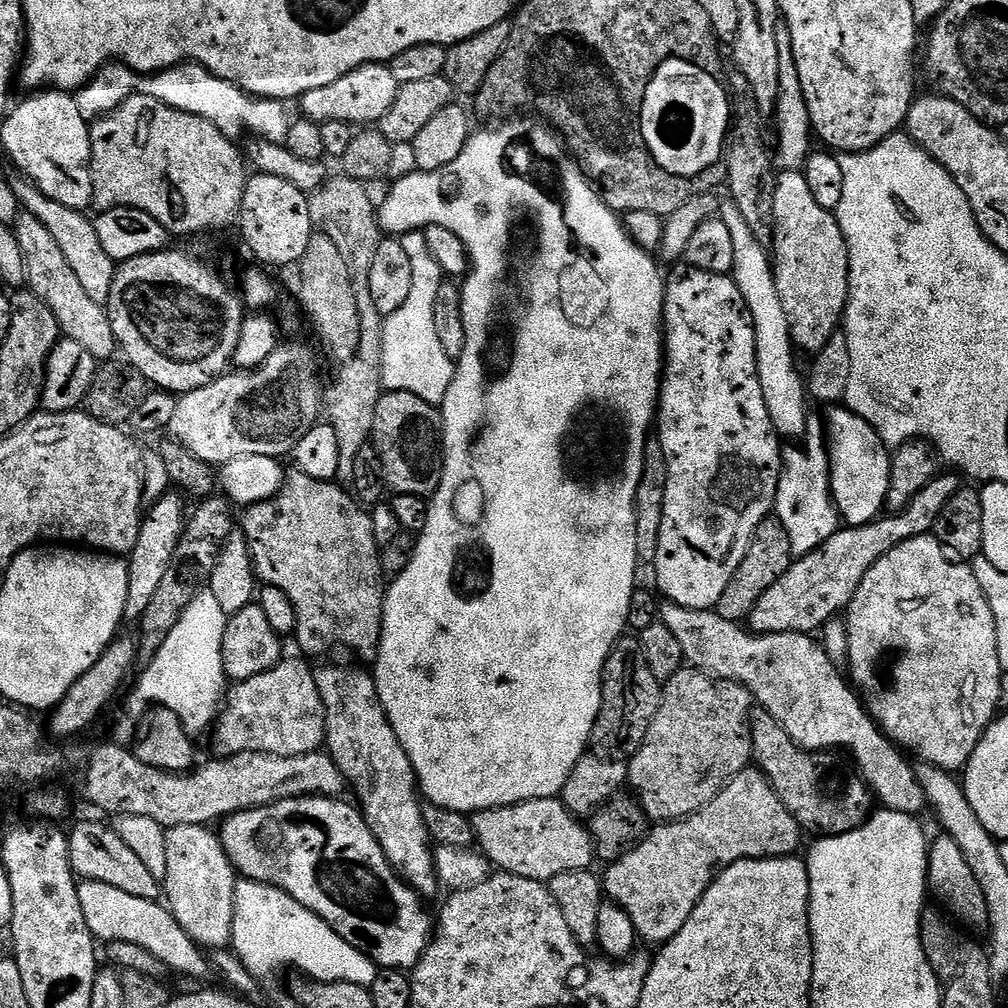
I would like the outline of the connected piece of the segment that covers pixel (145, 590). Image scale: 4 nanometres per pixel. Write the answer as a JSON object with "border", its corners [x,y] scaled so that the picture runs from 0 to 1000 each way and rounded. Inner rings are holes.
{"border":[[[164,490],[144,507],[139,518],[137,538],[133,538],[133,546],[126,553],[127,557],[127,584],[125,585],[124,616],[138,617],[149,602],[150,595],[161,578],[165,565],[169,565],[169,558],[173,558],[173,546],[177,546],[177,538],[183,529],[185,519],[184,493],[179,490]]]}

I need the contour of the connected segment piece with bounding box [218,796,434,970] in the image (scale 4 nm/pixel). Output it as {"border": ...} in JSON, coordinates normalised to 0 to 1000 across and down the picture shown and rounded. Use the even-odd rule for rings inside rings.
{"border":[[[301,790],[237,806],[217,818],[218,835],[241,872],[255,873],[288,887],[292,895],[319,911],[347,938],[365,948],[370,957],[378,961],[408,962],[431,928],[430,910],[425,910],[424,903],[417,898],[419,890],[393,868],[383,847],[379,847],[379,839],[363,819],[356,801],[343,795],[328,790]]]}

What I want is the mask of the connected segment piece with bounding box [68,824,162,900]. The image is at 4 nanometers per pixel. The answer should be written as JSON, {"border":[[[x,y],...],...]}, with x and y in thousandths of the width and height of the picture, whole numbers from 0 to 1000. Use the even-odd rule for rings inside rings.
{"border":[[[79,817],[75,822],[70,822],[67,838],[69,839],[69,855],[71,864],[80,874],[92,873],[105,875],[105,879],[114,879],[117,883],[125,883],[125,887],[133,887],[137,891],[146,893],[159,893],[161,889],[161,875],[145,863],[144,857],[139,854],[117,831],[114,820],[103,817]]]}

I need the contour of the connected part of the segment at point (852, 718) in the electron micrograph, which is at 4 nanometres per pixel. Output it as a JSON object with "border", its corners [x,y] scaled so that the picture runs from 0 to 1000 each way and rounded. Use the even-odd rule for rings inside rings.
{"border":[[[666,597],[656,598],[654,618],[659,619],[661,625],[669,629],[669,633],[673,633],[673,641],[677,641],[679,654],[686,662],[701,671],[709,671],[711,675],[727,675],[742,684],[747,695],[771,714],[776,724],[780,724],[783,732],[790,737],[790,741],[799,742],[801,746],[838,742],[853,769],[861,777],[866,791],[872,797],[874,794],[877,797],[874,799],[880,805],[908,811],[914,809],[913,805],[918,805],[921,793],[915,784],[915,776],[911,776],[909,771],[906,755],[873,725],[872,718],[862,710],[850,684],[842,678],[838,668],[827,657],[823,657],[816,642],[811,636],[810,639],[806,636],[809,634],[805,630],[781,627],[752,631],[737,618],[716,613],[709,605],[697,607]]]}

